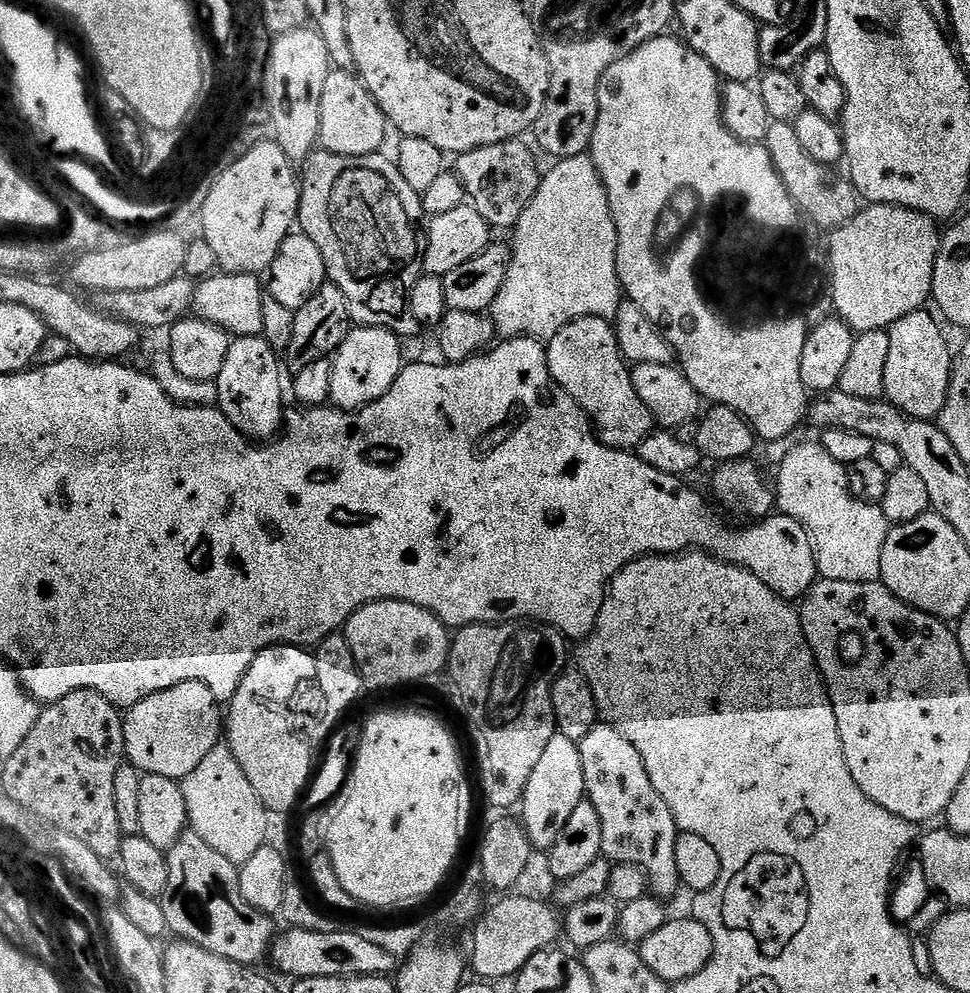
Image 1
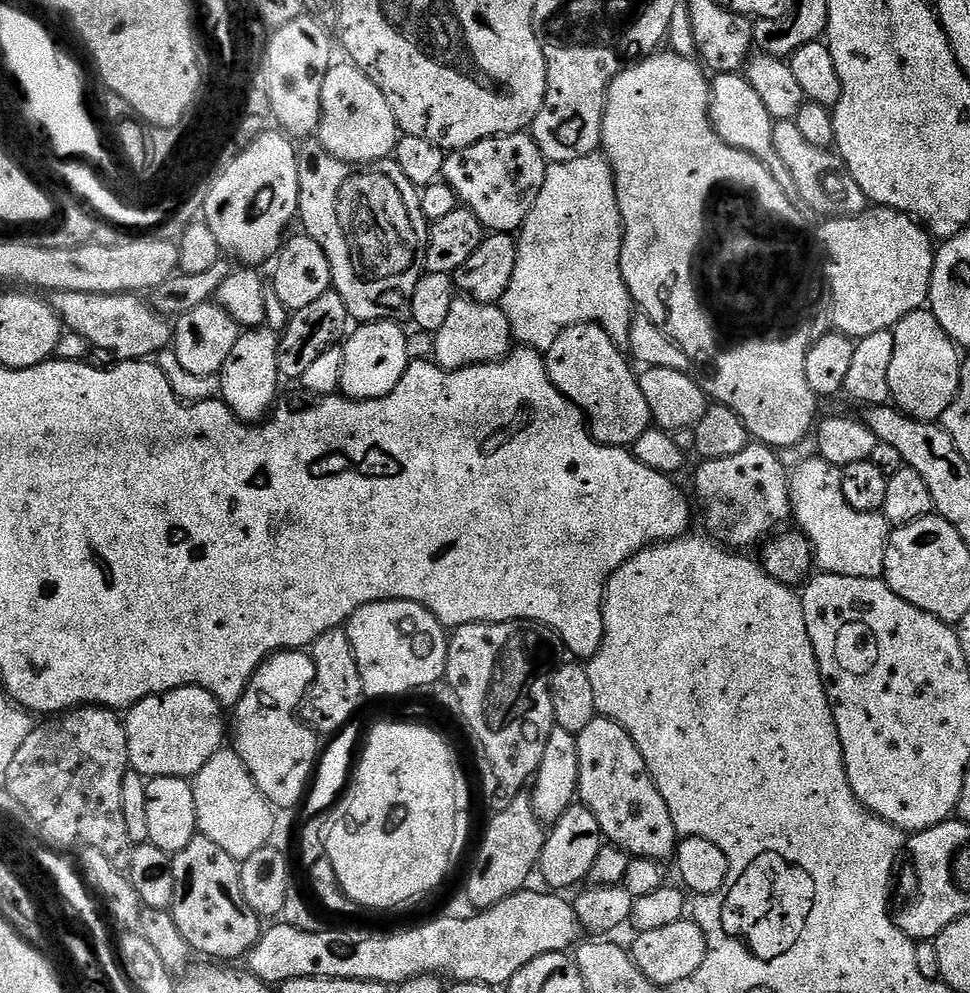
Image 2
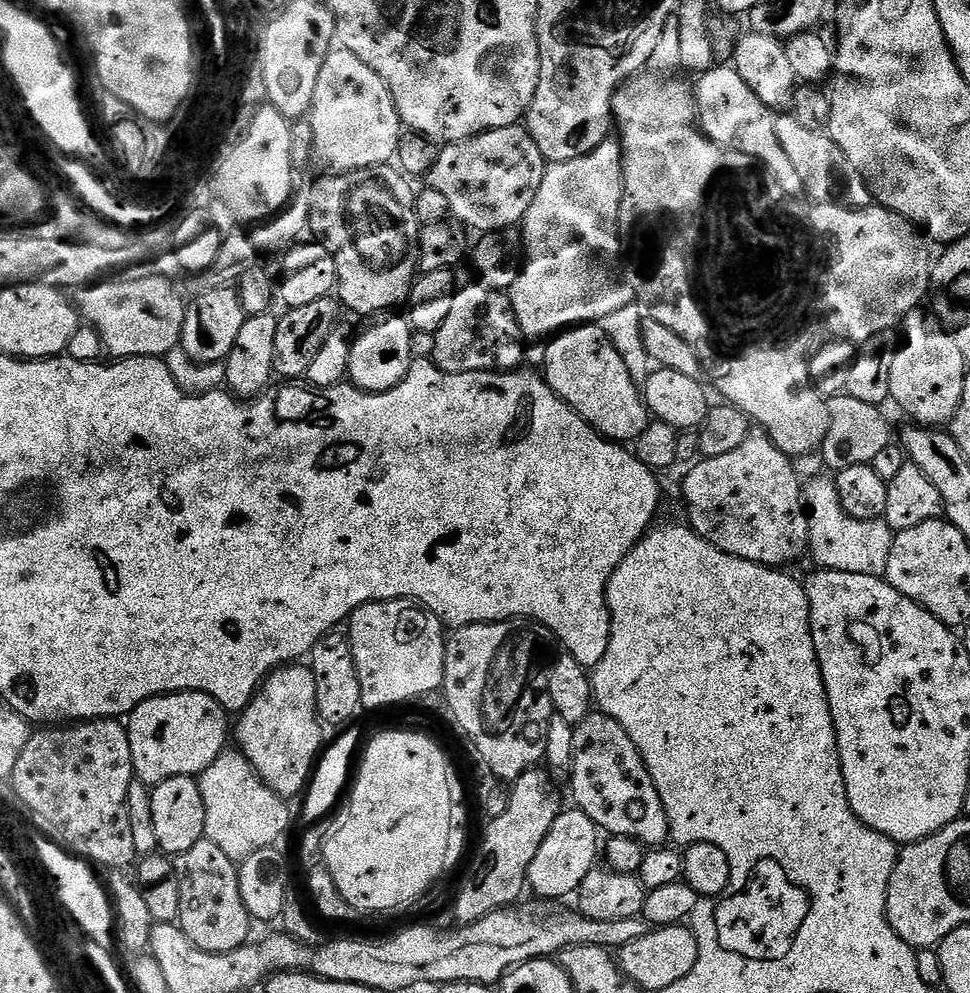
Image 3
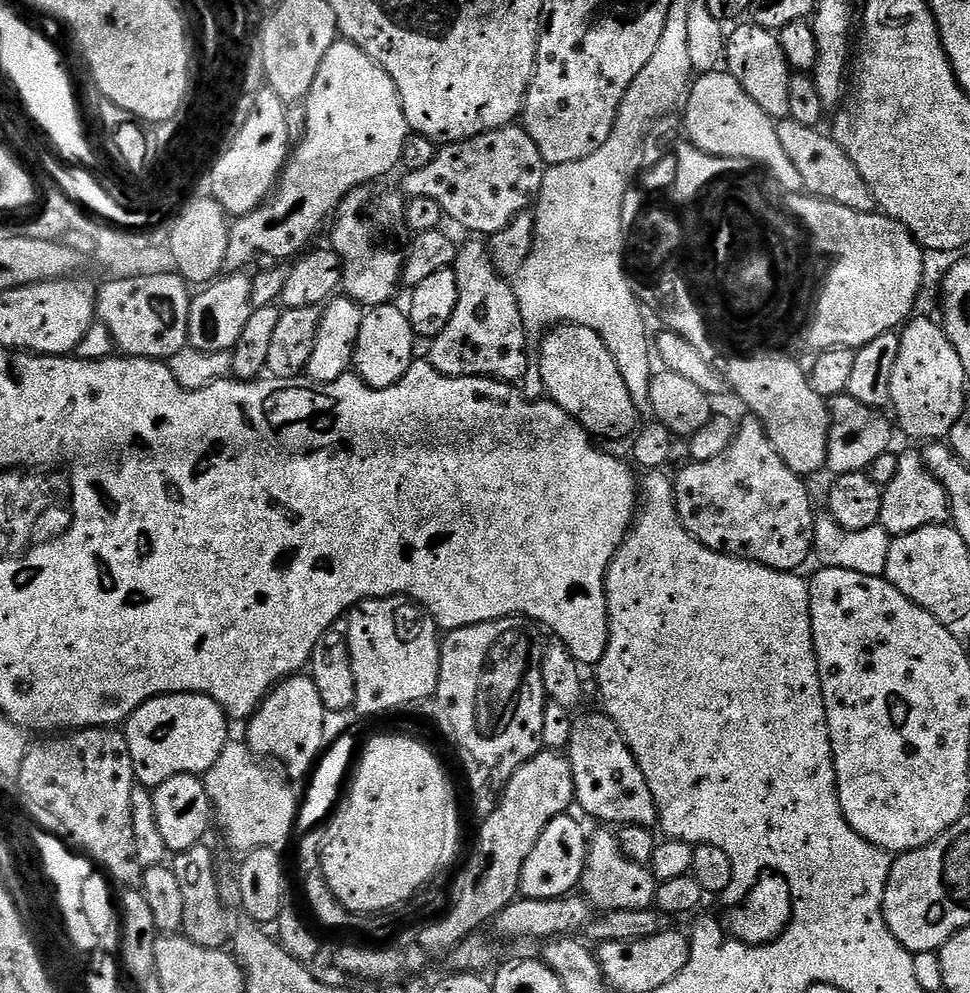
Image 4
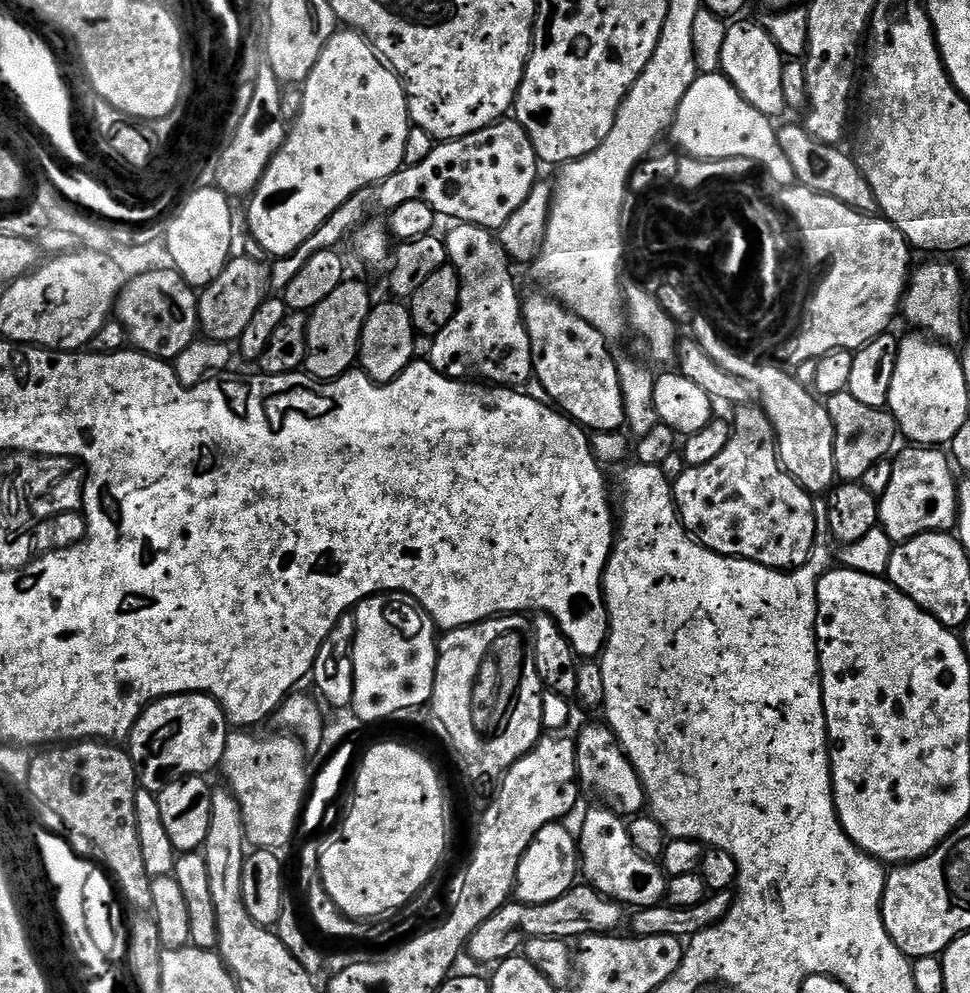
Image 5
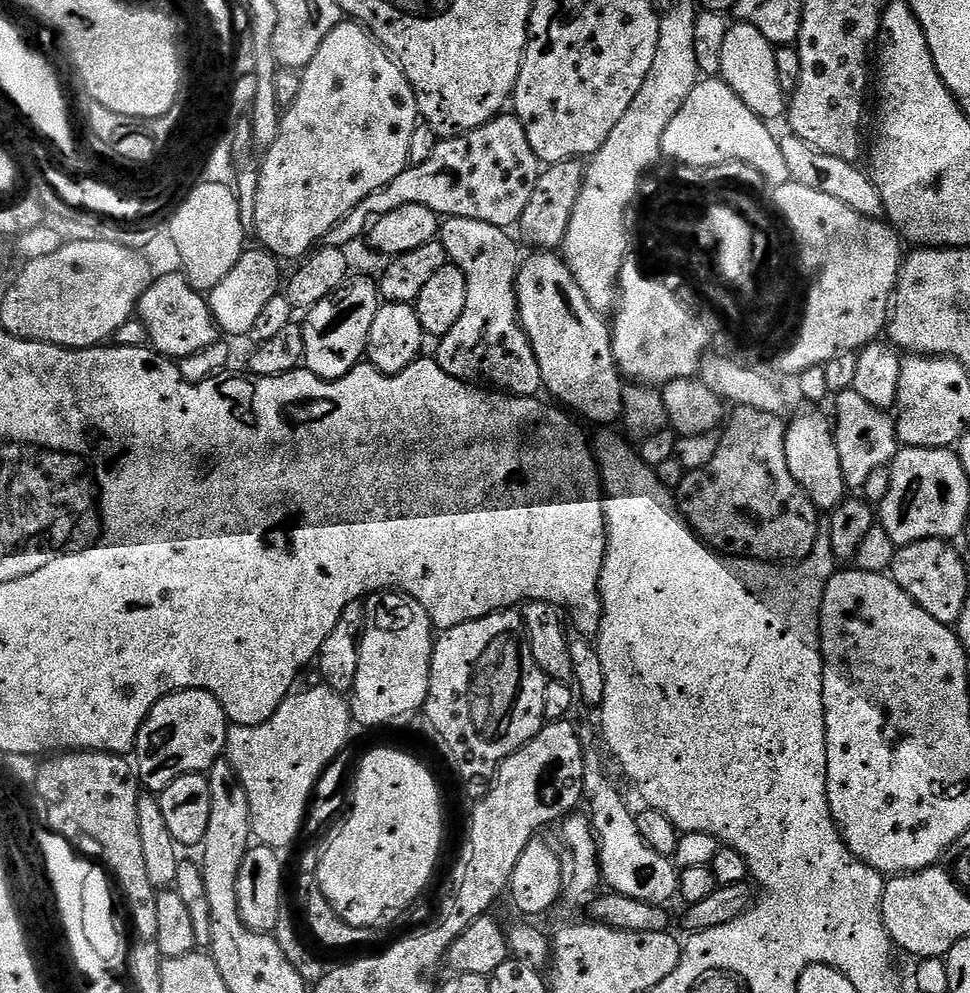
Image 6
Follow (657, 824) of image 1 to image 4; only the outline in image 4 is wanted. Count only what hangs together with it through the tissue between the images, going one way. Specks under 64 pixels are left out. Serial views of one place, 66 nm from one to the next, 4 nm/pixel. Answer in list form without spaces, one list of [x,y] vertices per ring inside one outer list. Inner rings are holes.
[[[607,714],[599,715],[577,715],[572,721],[566,755],[574,774],[575,803],[586,815],[605,820],[608,826],[655,825],[656,803],[646,786],[646,774],[642,774],[622,730]]]

